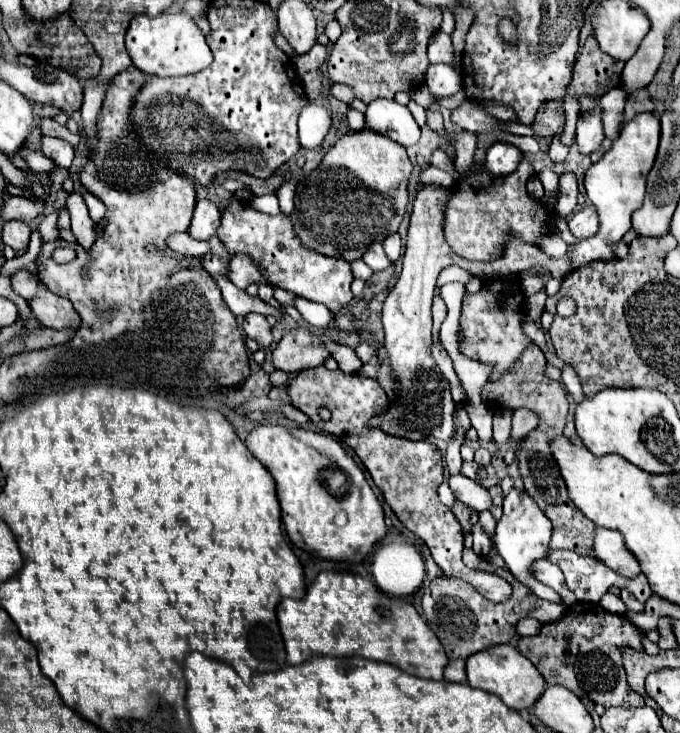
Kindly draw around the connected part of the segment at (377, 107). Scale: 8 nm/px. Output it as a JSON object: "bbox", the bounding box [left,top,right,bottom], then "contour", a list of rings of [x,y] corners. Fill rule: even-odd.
{"bbox":[365,100,419,146],"contour":[[[373,100],[367,104],[365,124],[369,130],[391,138],[401,146],[417,144],[419,140],[419,126],[407,106],[397,104],[395,100]]]}

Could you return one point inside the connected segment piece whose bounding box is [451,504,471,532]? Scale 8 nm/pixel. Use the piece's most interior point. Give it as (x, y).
(462, 512)

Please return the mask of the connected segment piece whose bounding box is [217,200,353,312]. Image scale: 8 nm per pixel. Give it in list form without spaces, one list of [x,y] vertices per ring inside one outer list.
[[[233,200],[233,204],[221,216],[221,226],[217,234],[231,254],[247,254],[257,260],[265,270],[267,282],[277,288],[289,290],[301,298],[309,298],[311,302],[325,304],[331,312],[337,312],[337,308],[343,308],[353,300],[353,276],[349,264],[345,260],[329,258],[305,248],[297,240],[289,216],[285,216],[283,212],[279,212],[277,216],[269,216],[249,208],[247,202]]]

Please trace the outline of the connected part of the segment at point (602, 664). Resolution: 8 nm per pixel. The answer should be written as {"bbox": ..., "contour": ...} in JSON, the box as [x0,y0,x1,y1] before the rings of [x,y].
{"bbox":[517,602,643,708],"contour":[[[577,602],[575,608],[567,608],[565,616],[553,624],[543,624],[539,634],[535,636],[523,636],[517,642],[517,650],[533,662],[533,666],[541,672],[541,676],[547,680],[547,684],[565,684],[571,692],[575,692],[579,698],[589,698],[595,704],[601,704],[605,708],[609,706],[643,706],[643,698],[633,692],[627,684],[625,668],[623,668],[623,656],[621,648],[625,646],[635,650],[643,650],[641,632],[637,626],[633,626],[625,616],[617,616],[611,612],[605,612],[599,608],[599,604],[589,602]]]}

